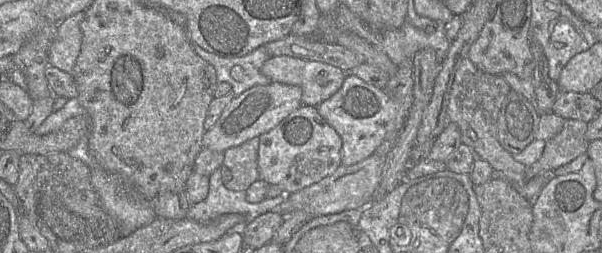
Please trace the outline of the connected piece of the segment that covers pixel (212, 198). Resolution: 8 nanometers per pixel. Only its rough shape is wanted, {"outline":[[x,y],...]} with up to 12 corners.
{"outline":[[221,168],[208,178],[207,197],[187,218],[210,222],[228,213],[247,221],[277,210],[282,194],[250,203],[246,191],[224,186]]}

